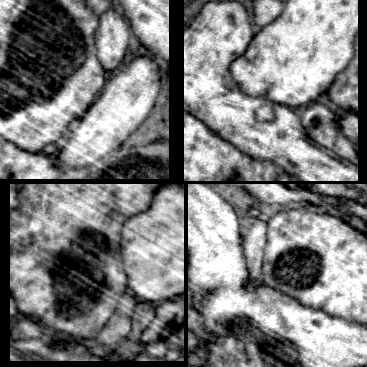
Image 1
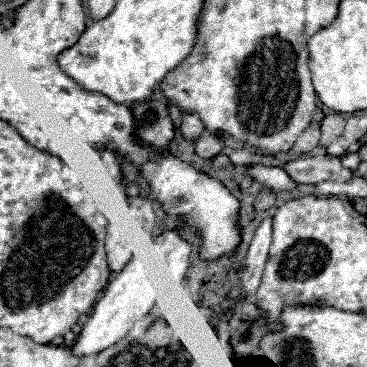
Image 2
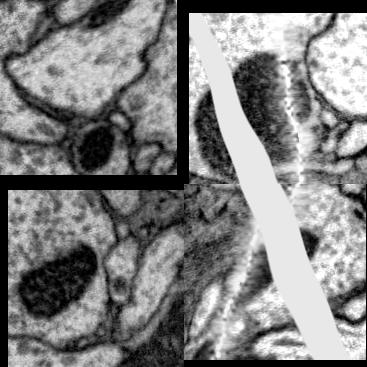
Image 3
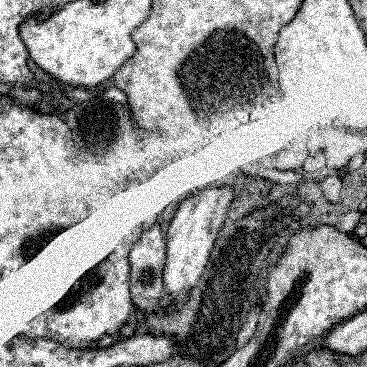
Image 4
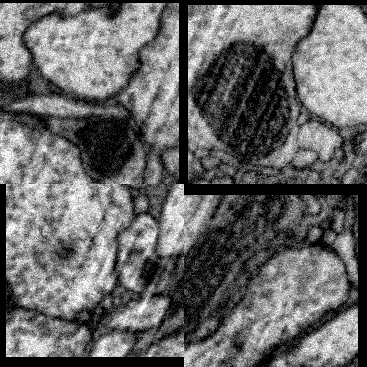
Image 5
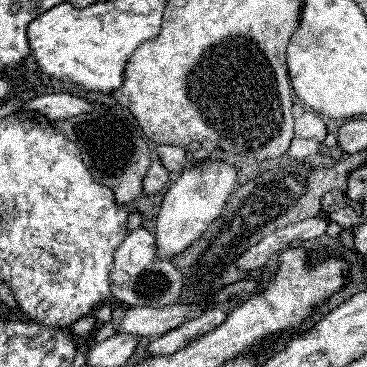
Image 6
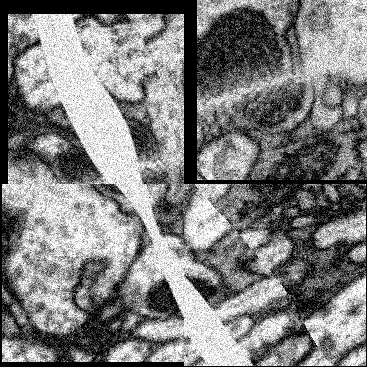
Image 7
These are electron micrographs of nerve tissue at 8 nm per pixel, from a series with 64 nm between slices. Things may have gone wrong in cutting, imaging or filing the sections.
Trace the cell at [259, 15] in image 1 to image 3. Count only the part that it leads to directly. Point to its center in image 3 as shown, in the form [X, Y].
[75, 6]

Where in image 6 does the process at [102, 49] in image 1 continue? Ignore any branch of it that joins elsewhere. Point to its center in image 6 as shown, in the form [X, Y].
[139, 279]

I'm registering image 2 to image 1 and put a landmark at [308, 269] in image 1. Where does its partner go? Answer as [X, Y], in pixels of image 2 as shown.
[318, 260]

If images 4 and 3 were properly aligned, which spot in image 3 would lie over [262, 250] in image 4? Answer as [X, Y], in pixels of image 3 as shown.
[225, 256]

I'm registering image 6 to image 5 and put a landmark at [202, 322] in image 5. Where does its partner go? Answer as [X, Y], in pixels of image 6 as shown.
[211, 311]

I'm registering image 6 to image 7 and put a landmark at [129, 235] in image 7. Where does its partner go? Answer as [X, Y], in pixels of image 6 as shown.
[112, 229]

